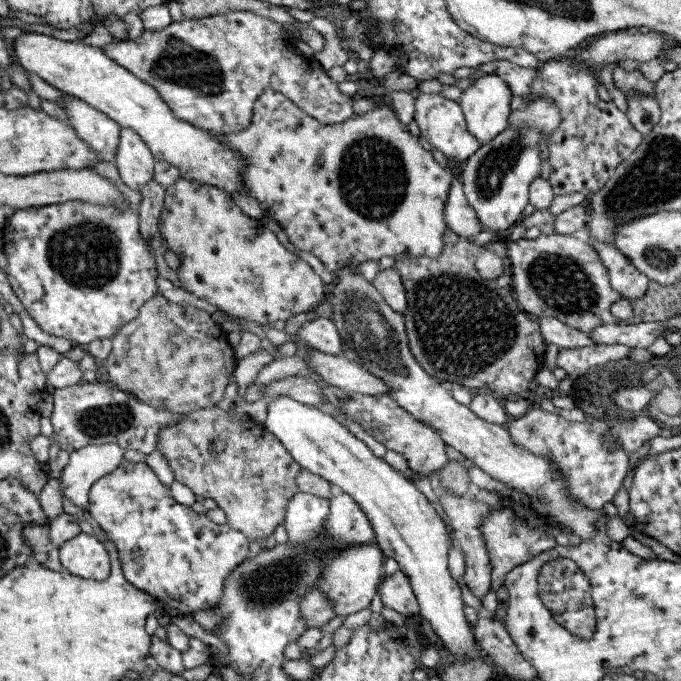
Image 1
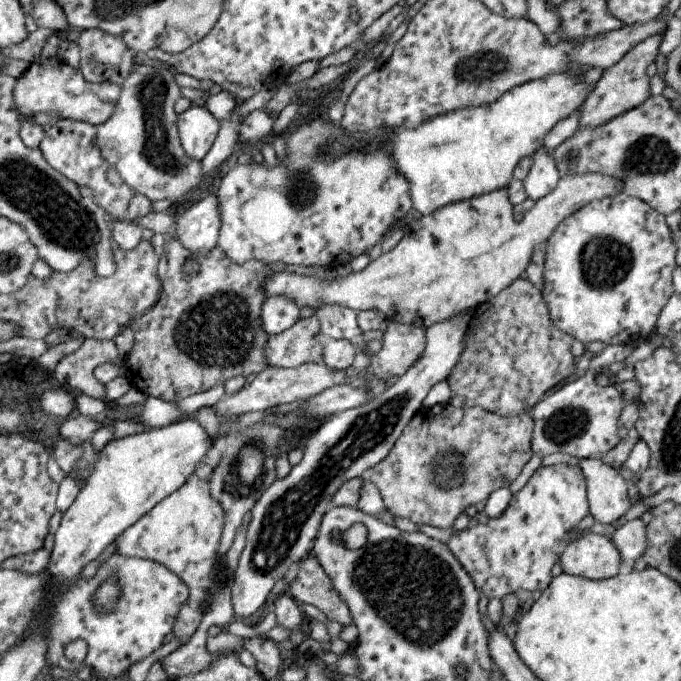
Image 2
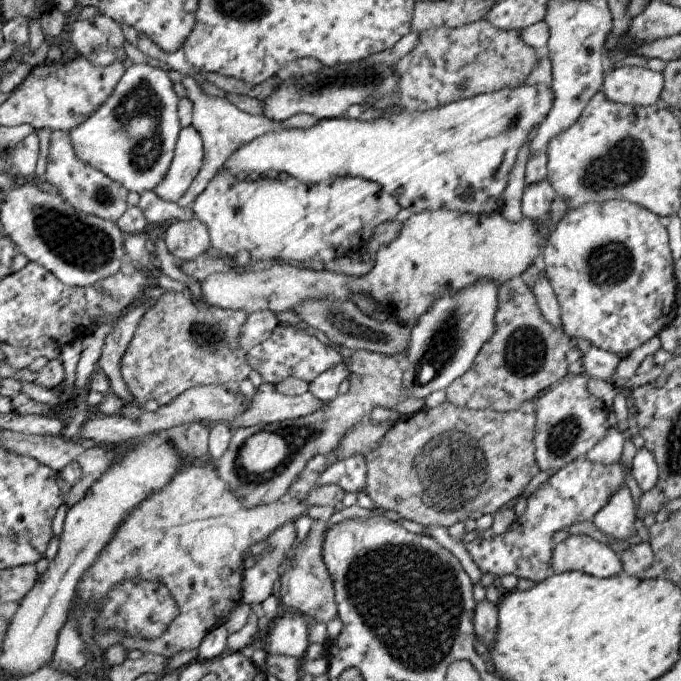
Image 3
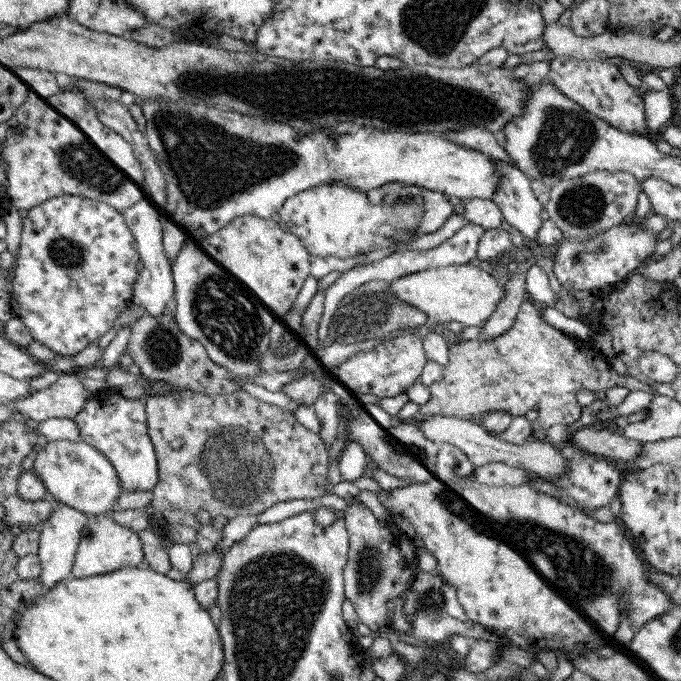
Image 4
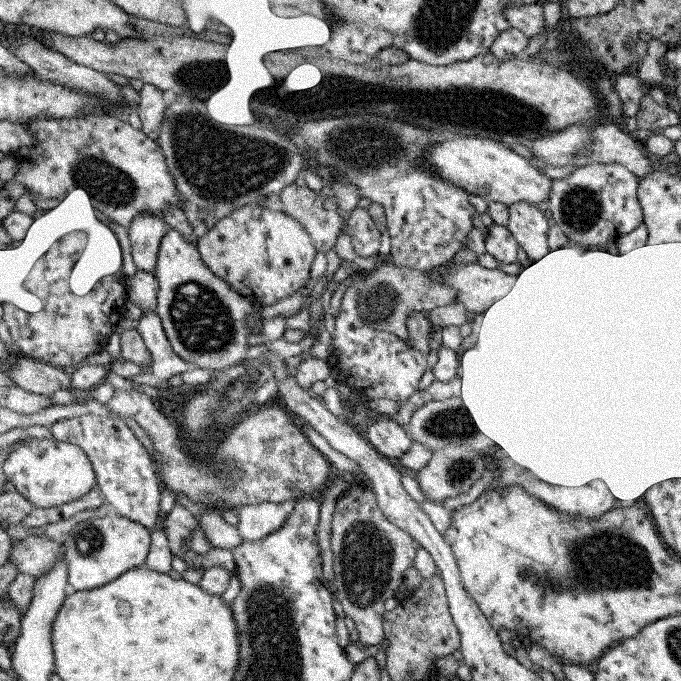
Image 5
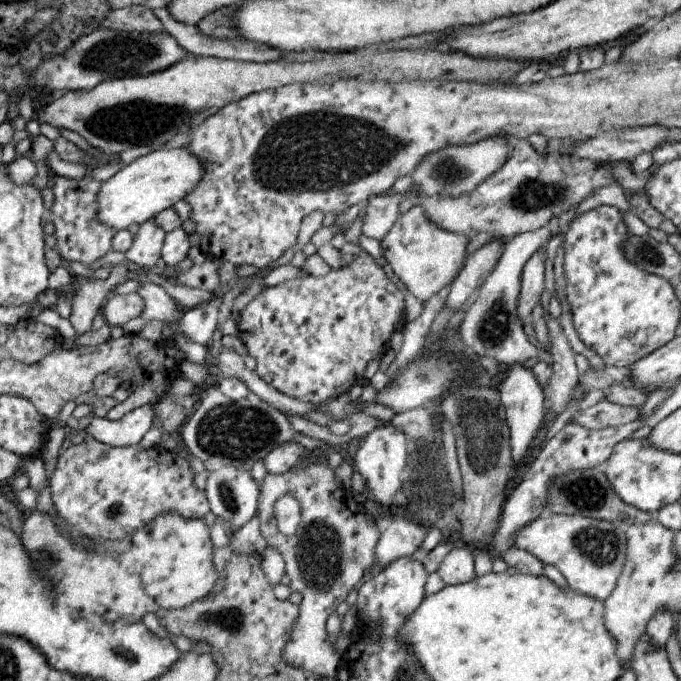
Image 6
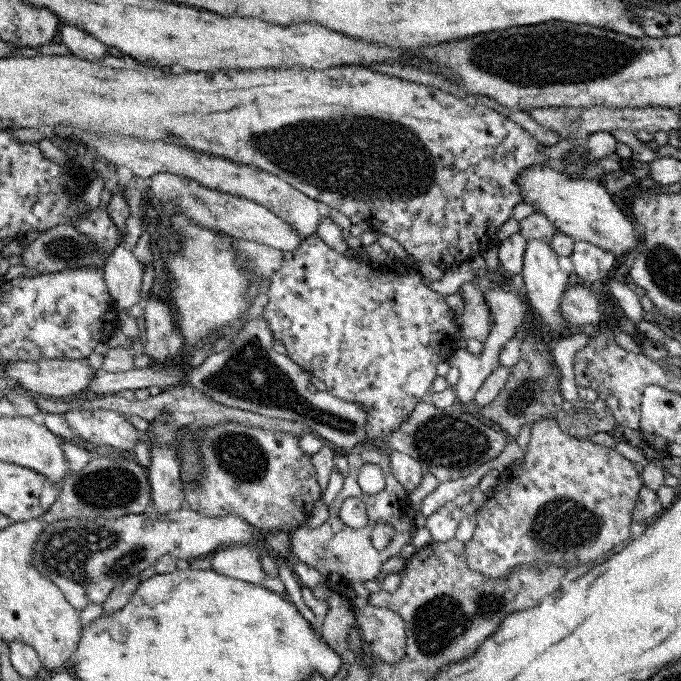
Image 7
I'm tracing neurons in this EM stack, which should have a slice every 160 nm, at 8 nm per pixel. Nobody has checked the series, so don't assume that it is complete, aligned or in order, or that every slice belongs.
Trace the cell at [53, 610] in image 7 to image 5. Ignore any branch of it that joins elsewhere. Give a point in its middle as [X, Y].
[34, 556]

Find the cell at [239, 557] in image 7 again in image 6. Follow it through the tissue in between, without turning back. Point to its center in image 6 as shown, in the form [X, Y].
[458, 568]

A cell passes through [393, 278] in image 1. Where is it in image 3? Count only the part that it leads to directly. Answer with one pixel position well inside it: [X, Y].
[259, 327]

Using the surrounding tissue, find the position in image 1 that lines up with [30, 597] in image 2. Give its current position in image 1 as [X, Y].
[650, 597]

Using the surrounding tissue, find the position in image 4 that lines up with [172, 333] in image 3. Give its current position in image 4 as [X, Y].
[503, 338]

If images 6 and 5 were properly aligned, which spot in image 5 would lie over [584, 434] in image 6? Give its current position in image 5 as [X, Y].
[96, 434]

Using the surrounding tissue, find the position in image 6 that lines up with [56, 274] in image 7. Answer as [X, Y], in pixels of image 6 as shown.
[624, 274]

